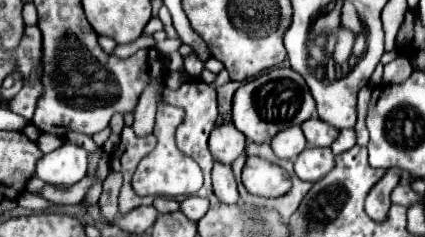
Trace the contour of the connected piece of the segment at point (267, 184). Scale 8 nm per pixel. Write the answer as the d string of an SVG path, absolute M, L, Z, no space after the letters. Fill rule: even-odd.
M248 157L242 171L242 183L252 195L280 197L290 189L290 175L266 159Z

